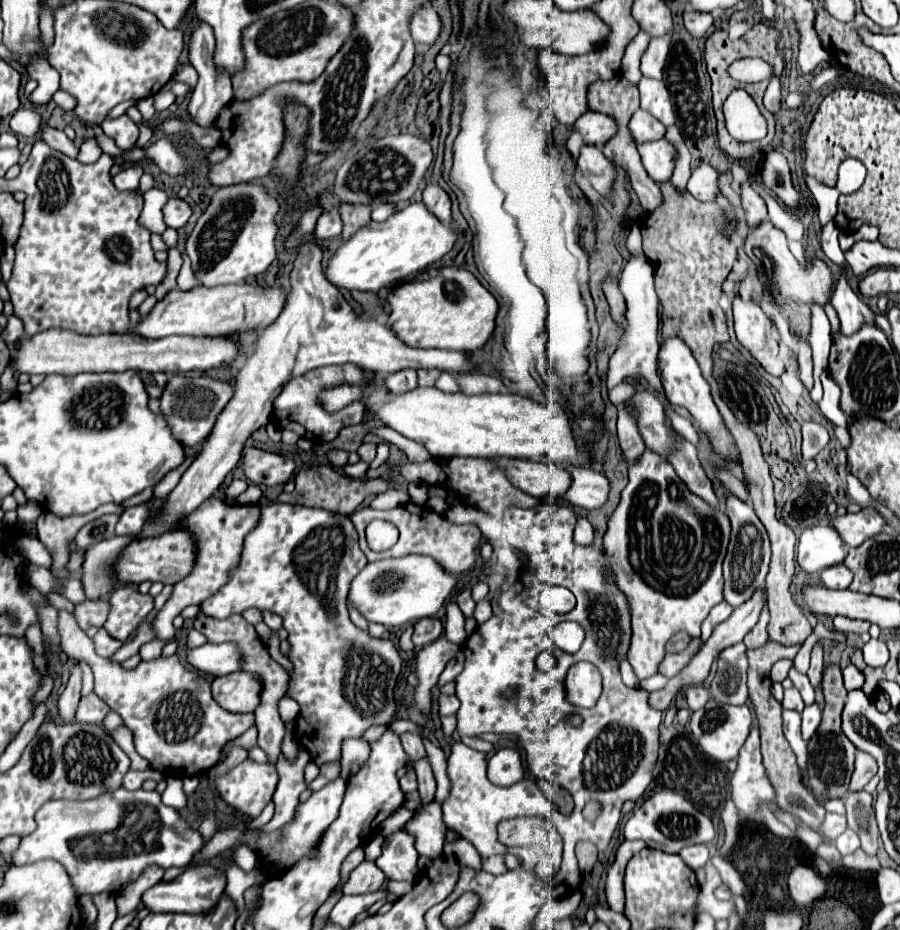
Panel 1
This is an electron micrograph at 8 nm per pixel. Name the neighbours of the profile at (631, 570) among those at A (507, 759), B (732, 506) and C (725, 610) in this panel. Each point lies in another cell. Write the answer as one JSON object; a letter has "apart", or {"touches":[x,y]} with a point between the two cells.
{"A":"apart","B":{"touches":[726,553]},"C":{"touches":[707,616]}}

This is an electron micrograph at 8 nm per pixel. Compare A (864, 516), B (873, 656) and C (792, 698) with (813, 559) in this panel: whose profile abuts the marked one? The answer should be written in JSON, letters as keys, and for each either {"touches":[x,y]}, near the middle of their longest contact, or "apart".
{"A":{"touches":[838,535]},"B":"apart","C":"apart"}

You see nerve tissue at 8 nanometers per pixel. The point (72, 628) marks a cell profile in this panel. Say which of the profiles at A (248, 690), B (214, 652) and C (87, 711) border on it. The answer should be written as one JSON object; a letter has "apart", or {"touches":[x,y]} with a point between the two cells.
{"A":{"touches":[220,705]},"B":{"touches":[196,670]},"C":{"touches":[102,700]}}

